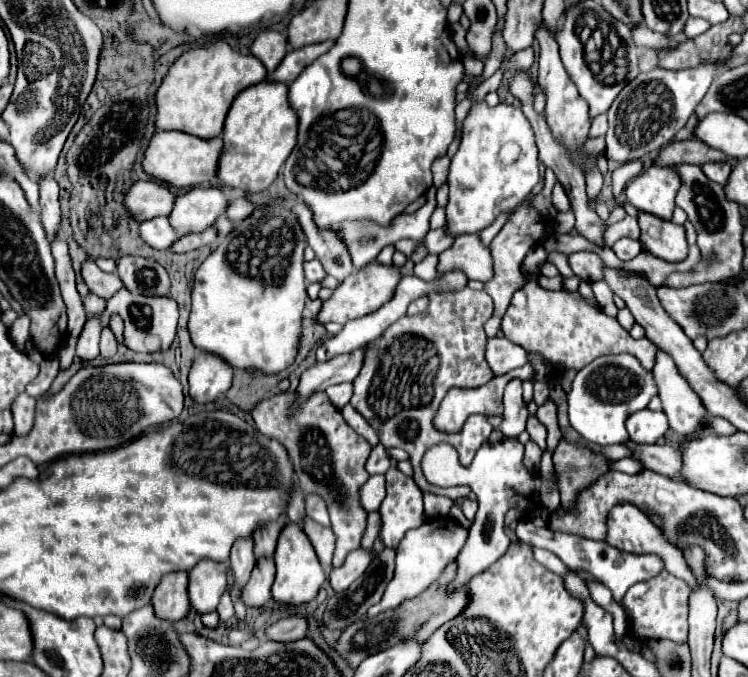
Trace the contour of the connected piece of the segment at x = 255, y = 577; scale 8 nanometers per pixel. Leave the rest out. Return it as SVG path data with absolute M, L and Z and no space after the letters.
M259 559L243 591L245 607L265 607L271 599L271 585L275 579L275 567L271 559Z

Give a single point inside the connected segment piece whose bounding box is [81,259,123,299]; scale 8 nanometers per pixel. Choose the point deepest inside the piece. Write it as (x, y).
(103, 284)

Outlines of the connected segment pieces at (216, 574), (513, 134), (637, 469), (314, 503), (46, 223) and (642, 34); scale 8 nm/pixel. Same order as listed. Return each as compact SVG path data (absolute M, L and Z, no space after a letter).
M203 559L203 563L197 563L197 567L189 571L187 591L193 611L197 613L215 611L227 587L225 571L227 571L225 563L209 563L209 559Z
M479 101L471 105L465 121L463 121L463 135L461 135L461 145L457 153L451 159L449 167L449 203L445 207L447 213L447 233L457 237L461 233L473 233L473 231L483 231L489 227L495 217L503 211L515 209L521 199L529 195L529 191L539 183L539 161L537 161L537 145L535 145L535 135L525 119L523 111L519 107L511 105L495 105L489 107L485 101Z
M627 457L627 459L619 459L619 461L613 461L613 471L625 471L625 473L641 473L645 467L639 459L633 459L633 457Z
M307 495L305 497L305 511L307 511L307 517L311 517L313 521L329 527L329 513L327 513L327 507L325 503L321 503L321 499L317 499L315 495Z
M47 175L39 181L39 207L41 207L41 223L45 227L47 239L53 241L61 229L61 209L59 209L59 185L53 175Z
M639 23L639 25L635 27L635 31L633 31L633 39L635 39L637 45L651 47L651 49L655 49L655 47L675 47L675 45L677 45L677 43L671 41L669 37L659 35L659 33L655 33L655 31L649 31L643 23Z

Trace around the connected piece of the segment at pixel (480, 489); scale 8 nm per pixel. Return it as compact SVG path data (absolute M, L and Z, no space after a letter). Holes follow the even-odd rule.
M493 431L491 437L477 449L475 459L471 461L467 471L469 471L467 485L477 495L479 509L469 529L467 543L457 557L457 577L447 585L449 593L465 587L475 575L487 571L489 565L493 565L505 553L511 541L503 531L503 517L507 515L509 509L531 513L541 503L539 493L541 493L543 477L539 473L529 471L523 465L523 443L519 443L519 439L505 437L501 431ZM535 493L537 493L537 503L535 503Z

